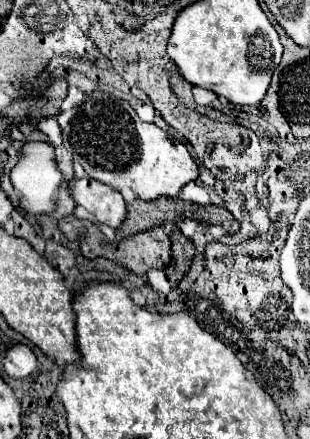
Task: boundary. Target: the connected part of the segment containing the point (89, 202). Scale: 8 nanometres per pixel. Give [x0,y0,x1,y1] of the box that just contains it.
[70,178,126,230]

